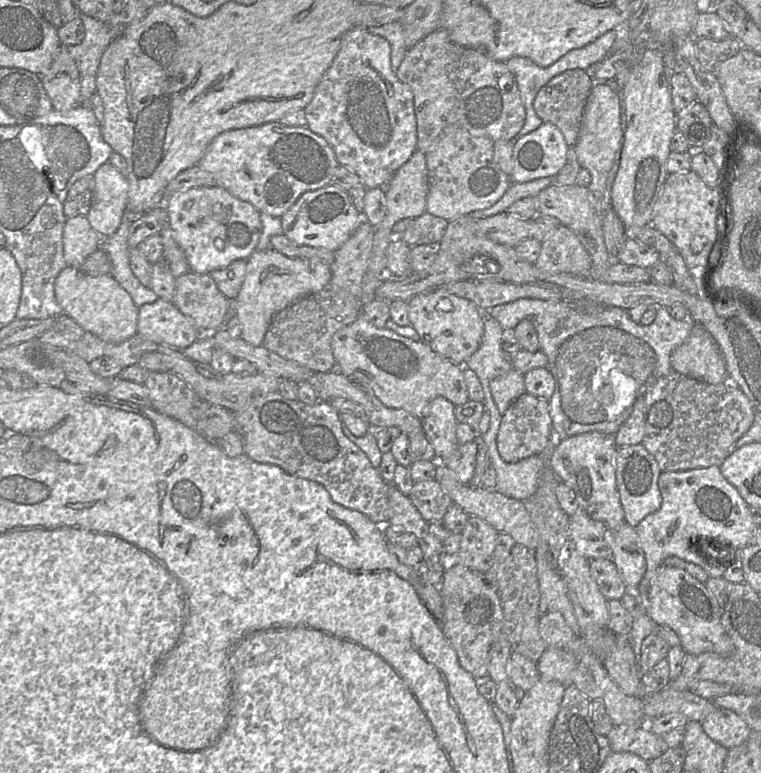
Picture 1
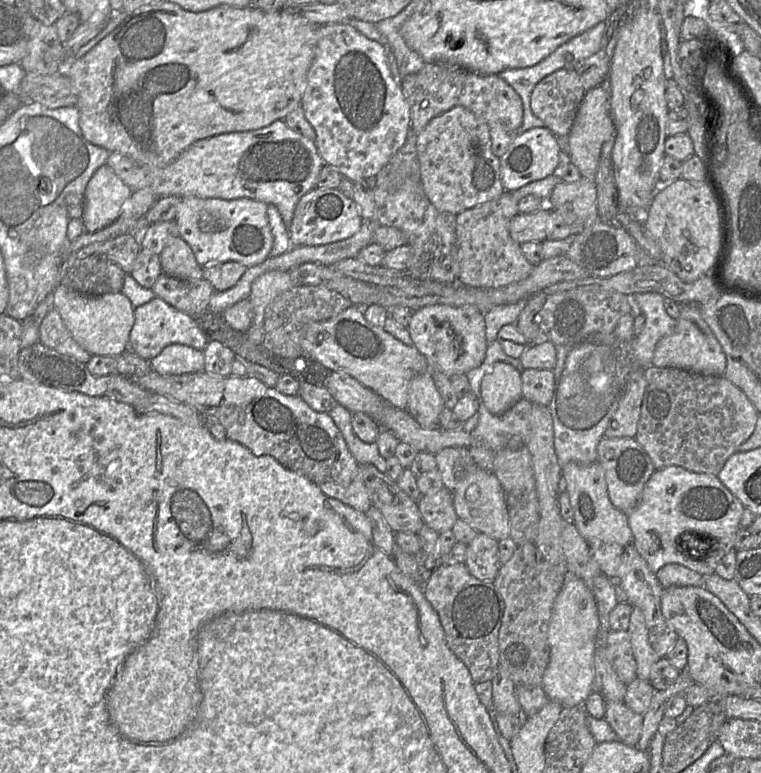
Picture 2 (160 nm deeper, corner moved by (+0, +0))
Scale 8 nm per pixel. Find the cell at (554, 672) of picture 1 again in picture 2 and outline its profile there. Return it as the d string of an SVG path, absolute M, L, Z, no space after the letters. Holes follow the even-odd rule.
M568 577L553 603L548 625L549 663L541 688L548 699L563 707L582 706L593 691L594 652L600 630L600 618L592 589L582 579Z

